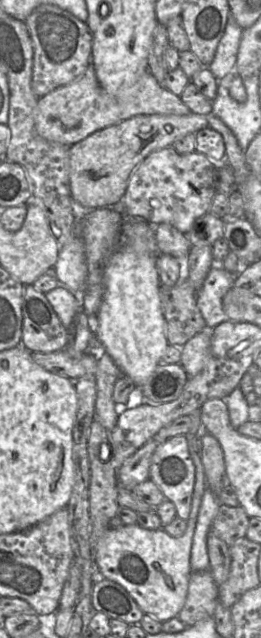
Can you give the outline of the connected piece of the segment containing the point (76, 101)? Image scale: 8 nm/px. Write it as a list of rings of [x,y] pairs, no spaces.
[[[92,61],[86,71],[71,83],[58,87],[40,98],[34,111],[35,129],[42,138],[65,146],[72,146],[96,131],[128,120],[137,115],[187,115],[190,109],[180,96],[161,86],[147,70],[137,81],[115,95],[100,86]]]

